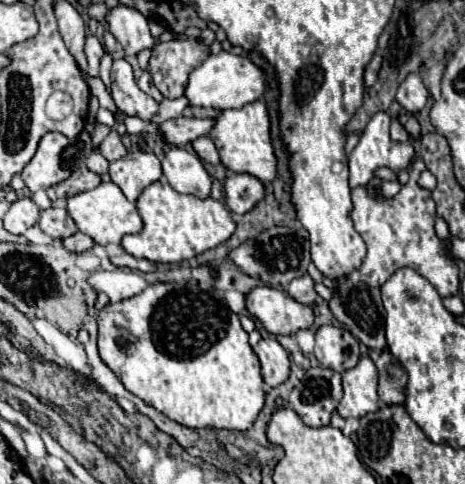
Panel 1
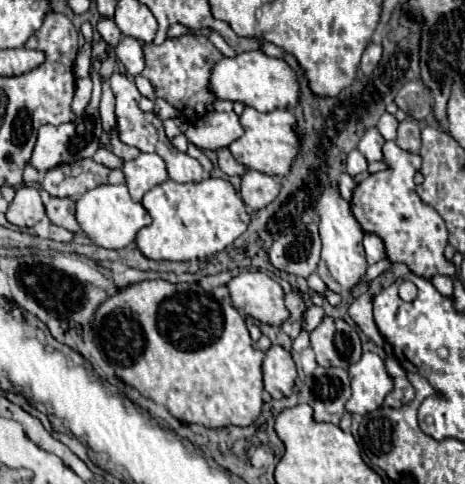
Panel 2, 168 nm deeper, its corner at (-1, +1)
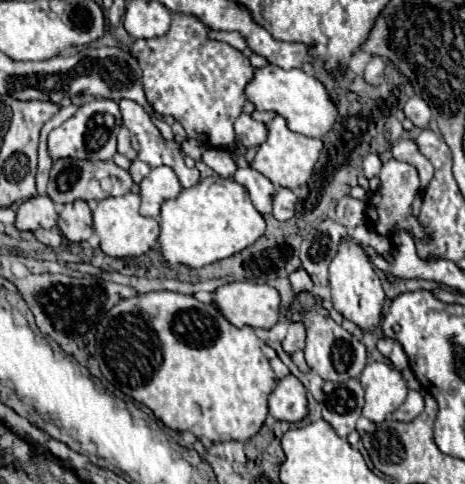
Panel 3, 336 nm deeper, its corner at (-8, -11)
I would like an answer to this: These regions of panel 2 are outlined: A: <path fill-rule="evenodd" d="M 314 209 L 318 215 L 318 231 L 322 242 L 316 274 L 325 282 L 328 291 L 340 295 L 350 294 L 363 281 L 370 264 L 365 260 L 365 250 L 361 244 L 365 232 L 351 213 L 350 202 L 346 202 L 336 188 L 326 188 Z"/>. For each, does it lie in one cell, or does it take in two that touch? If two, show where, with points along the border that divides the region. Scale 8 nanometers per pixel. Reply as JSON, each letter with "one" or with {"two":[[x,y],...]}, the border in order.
{"A":"one"}

